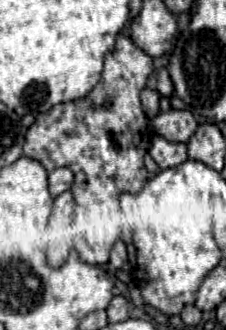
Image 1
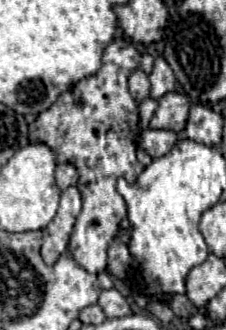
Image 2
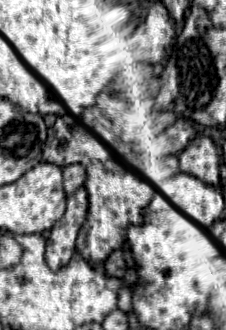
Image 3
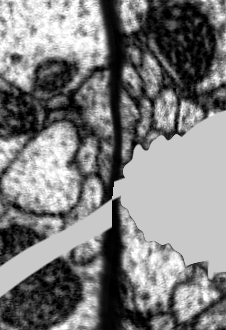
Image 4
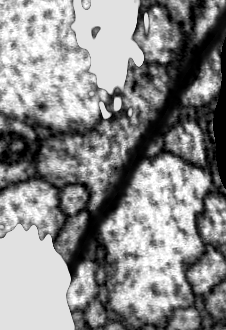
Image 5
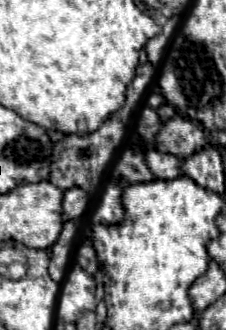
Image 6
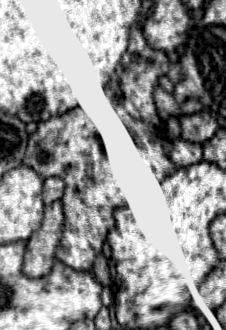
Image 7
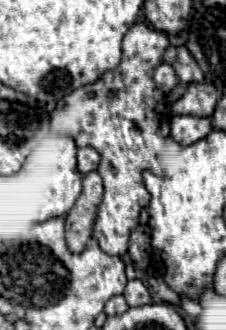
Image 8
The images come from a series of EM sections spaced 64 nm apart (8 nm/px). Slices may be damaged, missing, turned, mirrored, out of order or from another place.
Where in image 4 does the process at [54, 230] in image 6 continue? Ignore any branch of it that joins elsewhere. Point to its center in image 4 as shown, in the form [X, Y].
[47, 179]

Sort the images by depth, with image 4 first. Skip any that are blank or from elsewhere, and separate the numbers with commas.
4, 2, 8, 1, 7, 3, 5, 6

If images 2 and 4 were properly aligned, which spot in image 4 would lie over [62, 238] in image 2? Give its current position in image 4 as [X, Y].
[95, 244]

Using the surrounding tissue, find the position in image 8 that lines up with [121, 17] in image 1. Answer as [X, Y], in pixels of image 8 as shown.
[137, 3]

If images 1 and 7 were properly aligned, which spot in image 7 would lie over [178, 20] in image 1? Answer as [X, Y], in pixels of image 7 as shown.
[193, 10]

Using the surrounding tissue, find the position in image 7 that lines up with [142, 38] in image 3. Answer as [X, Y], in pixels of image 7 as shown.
[153, 32]

